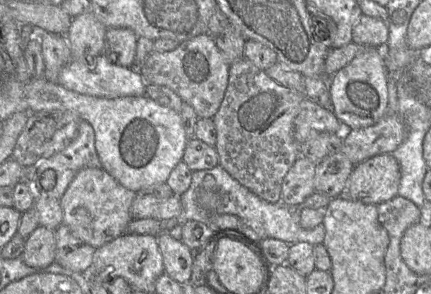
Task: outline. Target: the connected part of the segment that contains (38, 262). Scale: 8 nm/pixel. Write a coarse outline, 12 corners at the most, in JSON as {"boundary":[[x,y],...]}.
{"boundary":[[38,226],[21,259],[30,267],[55,262],[55,230]]}

